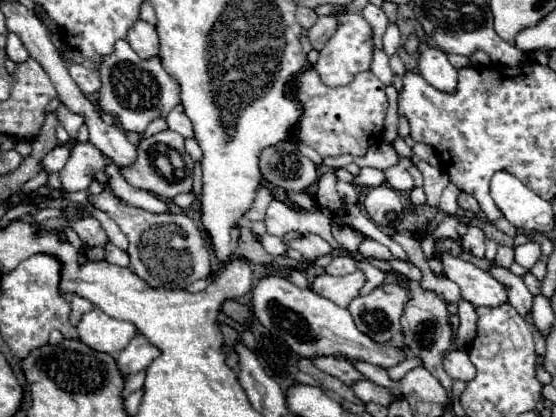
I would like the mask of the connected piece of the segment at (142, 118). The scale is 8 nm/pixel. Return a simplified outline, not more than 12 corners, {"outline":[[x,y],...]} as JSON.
{"outline":[[127,40],[99,66],[99,106],[145,132],[179,100],[161,60]]}

